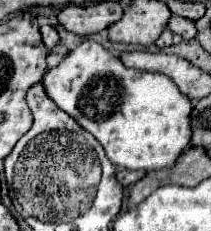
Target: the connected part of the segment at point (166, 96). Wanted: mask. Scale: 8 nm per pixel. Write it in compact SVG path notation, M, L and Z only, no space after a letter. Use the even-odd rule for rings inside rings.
M84 41L44 75L46 95L104 147L108 159L124 169L166 169L190 145L192 101L164 73L126 67L96 41Z

